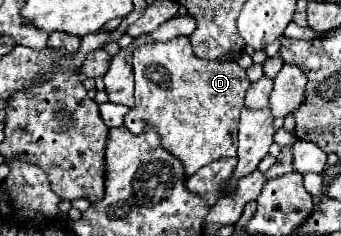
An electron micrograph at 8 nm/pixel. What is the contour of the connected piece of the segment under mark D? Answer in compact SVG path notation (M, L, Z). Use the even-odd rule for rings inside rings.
M184 36L172 38L168 42L146 44L134 52L134 74L136 74L136 106L126 114L124 126L132 134L142 134L146 126L152 126L162 140L162 148L174 154L182 166L184 176L196 174L204 164L210 164L218 158L236 156L238 148L238 118L244 106L246 90L250 88L250 80L246 78L246 70L236 62L216 62L216 60L200 60L190 50L190 40Z

